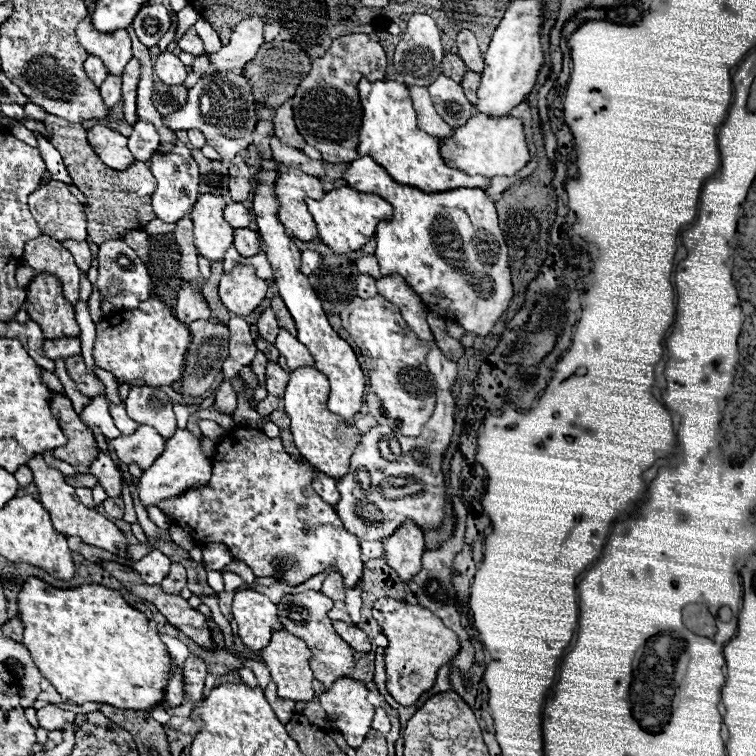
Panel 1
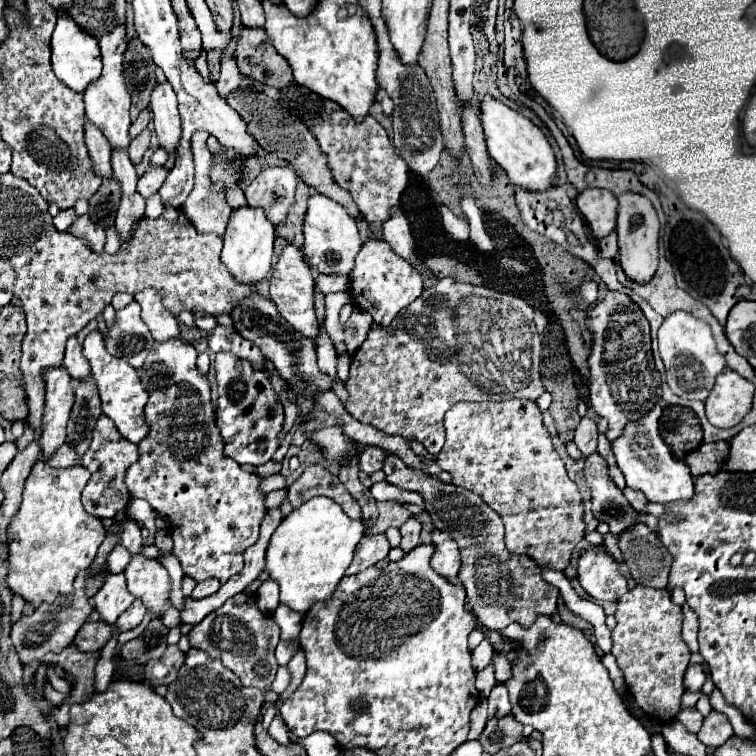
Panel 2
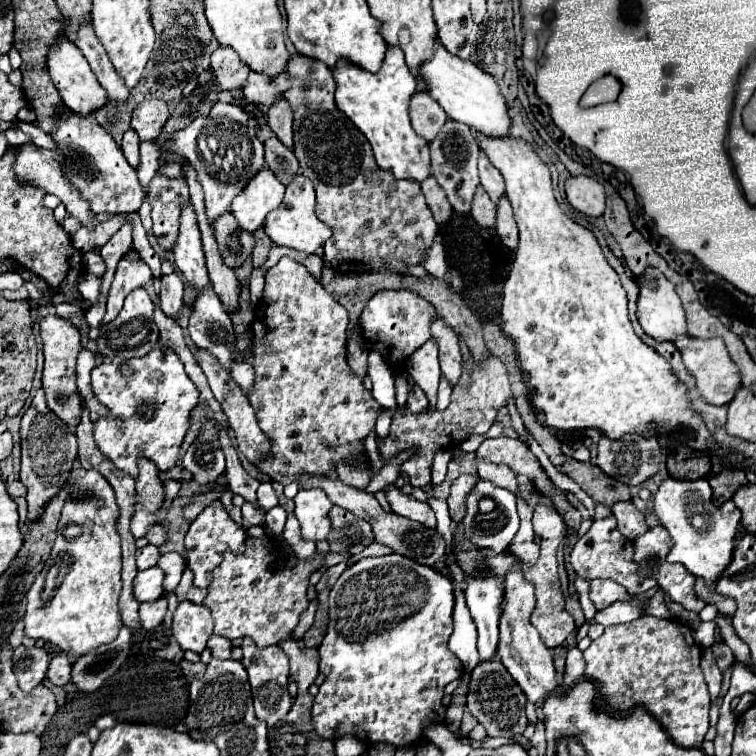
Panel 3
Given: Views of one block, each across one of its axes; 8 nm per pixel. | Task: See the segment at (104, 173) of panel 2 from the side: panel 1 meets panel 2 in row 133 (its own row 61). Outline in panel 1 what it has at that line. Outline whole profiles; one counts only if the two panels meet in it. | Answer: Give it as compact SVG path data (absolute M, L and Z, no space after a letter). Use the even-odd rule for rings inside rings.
M88 56L88 58L86 58L86 62L84 62L84 70L86 70L88 78L90 78L96 86L100 86L100 84L106 80L106 76L108 76L106 66L104 66L102 62L98 62L96 56Z

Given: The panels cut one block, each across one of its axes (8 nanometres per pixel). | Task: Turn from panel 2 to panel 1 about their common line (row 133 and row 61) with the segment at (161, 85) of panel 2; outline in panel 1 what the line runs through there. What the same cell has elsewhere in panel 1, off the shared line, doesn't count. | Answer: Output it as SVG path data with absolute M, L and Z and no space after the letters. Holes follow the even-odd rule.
M162 52L158 58L156 58L156 64L154 64L154 72L156 76L168 84L168 86L178 86L178 84L184 84L184 78L186 78L186 66L180 62L178 56L174 56L172 52Z

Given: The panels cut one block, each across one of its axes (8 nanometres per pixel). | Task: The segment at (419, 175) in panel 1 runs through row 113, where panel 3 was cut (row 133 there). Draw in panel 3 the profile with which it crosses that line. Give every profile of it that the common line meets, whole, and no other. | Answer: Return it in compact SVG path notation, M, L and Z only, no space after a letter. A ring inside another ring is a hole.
M388 46L378 72L362 70L350 60L338 60L332 68L332 76L336 82L336 106L368 138L378 166L382 170L390 170L396 178L412 178L422 182L430 174L428 142L410 126L408 100L418 88L416 78L410 74L404 62L402 50L398 46Z

